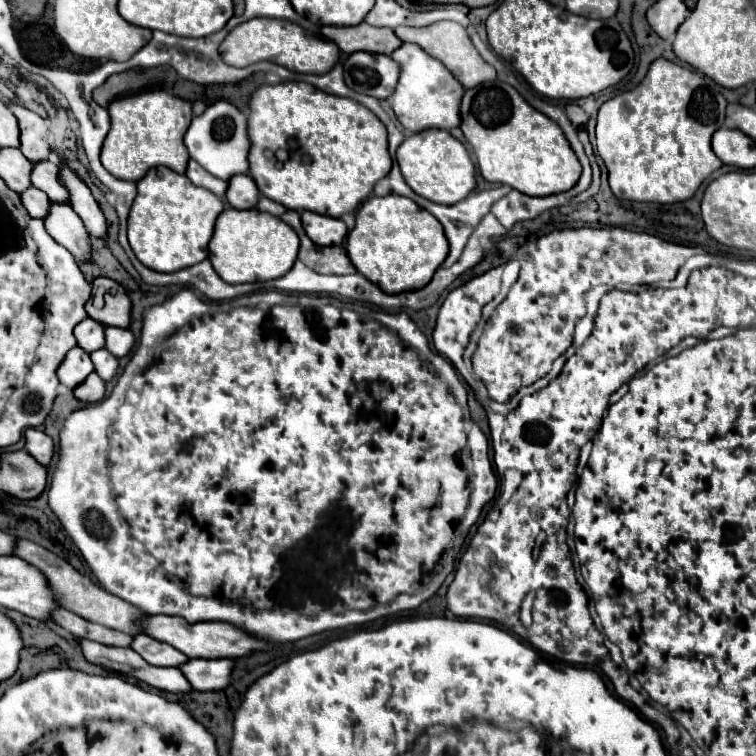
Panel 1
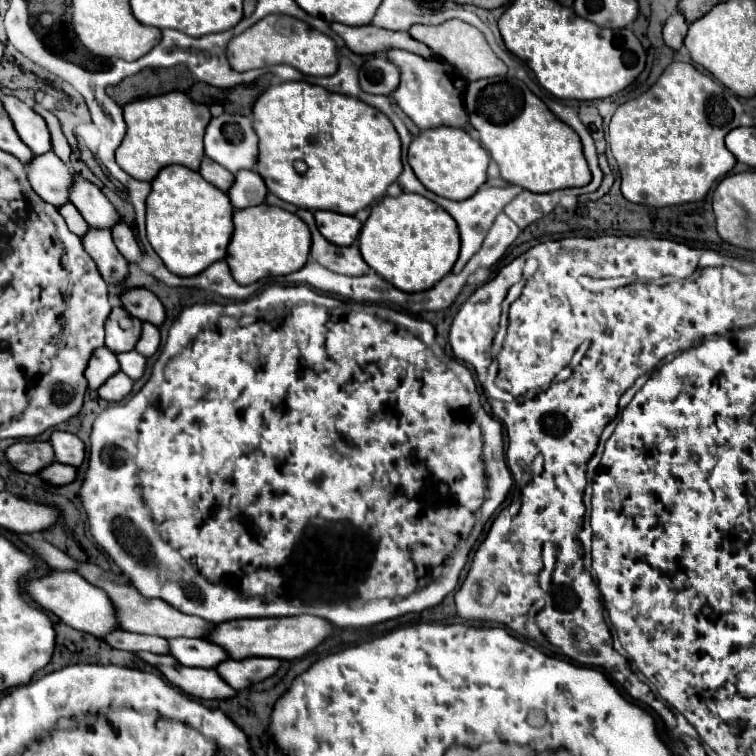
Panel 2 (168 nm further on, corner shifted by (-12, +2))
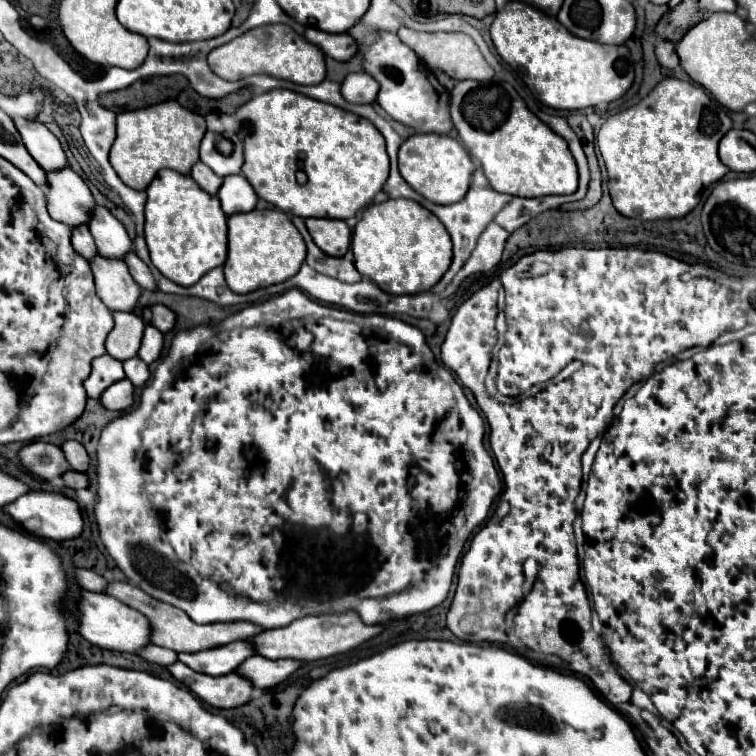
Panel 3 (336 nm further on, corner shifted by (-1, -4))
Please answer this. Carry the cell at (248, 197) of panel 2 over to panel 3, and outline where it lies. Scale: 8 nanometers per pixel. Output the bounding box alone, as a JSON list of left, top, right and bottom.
[217,175,257,215]

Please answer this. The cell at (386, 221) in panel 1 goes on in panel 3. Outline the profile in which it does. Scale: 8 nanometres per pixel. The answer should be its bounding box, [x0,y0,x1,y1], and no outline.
[351,199,451,295]

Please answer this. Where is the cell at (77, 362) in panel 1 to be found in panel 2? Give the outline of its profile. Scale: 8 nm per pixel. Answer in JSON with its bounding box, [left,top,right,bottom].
[86,347,120,389]

